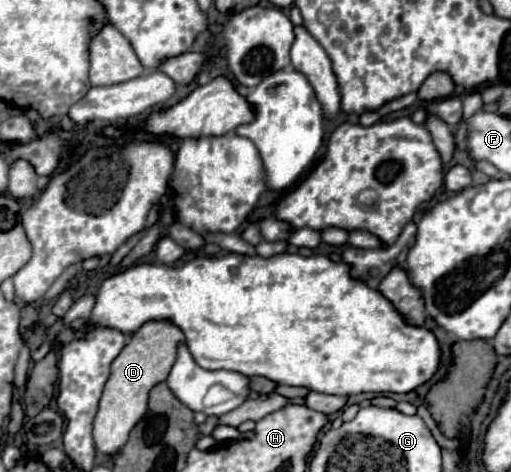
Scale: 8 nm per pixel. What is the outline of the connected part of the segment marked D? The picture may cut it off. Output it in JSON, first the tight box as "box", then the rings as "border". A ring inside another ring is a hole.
{"box":[92,320,184,454],"border":[[[150,320],[130,336],[128,344],[116,356],[116,360],[112,362],[112,374],[100,398],[92,430],[94,444],[102,454],[116,454],[126,444],[130,430],[146,414],[150,388],[168,378],[180,342],[184,342],[184,332],[180,332],[176,324],[168,324],[168,320]]]}

